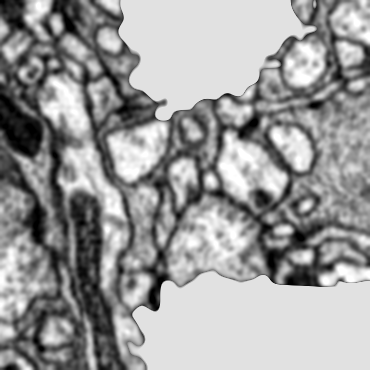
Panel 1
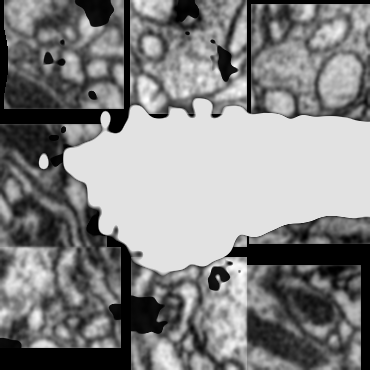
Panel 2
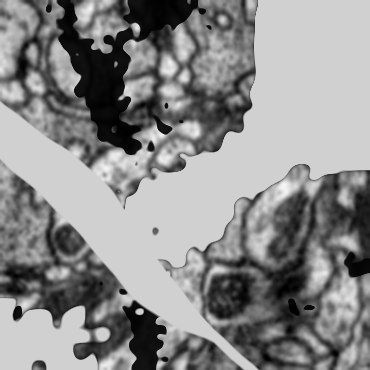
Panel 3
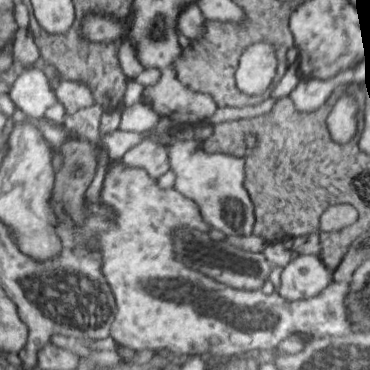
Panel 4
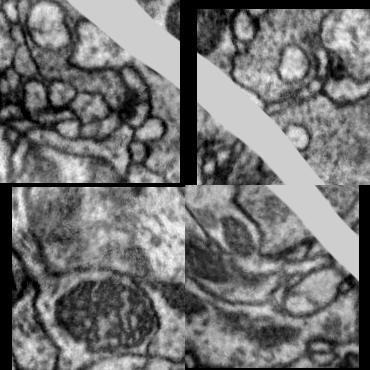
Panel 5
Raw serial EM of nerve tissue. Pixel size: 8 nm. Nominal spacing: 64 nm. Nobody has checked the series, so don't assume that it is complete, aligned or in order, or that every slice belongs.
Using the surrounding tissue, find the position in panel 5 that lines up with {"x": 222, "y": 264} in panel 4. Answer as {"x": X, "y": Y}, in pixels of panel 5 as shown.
{"x": 230, "y": 282}

